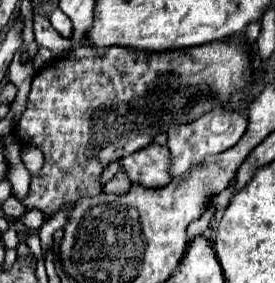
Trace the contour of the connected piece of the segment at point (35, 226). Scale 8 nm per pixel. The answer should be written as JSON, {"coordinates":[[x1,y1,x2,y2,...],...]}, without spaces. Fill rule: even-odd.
{"coordinates":[[32,209,19,219,29,230,39,230,44,223,44,216,41,211]]}

